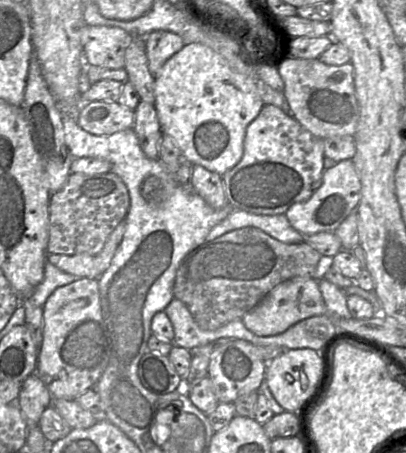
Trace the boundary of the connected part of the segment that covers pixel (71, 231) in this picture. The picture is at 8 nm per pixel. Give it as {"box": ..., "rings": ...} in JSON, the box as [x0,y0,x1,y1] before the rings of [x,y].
{"box":[48,173,129,256],"rings":[[[71,173],[64,187],[50,198],[48,254],[97,256],[111,232],[126,218],[129,206],[128,189],[116,174]]]}

